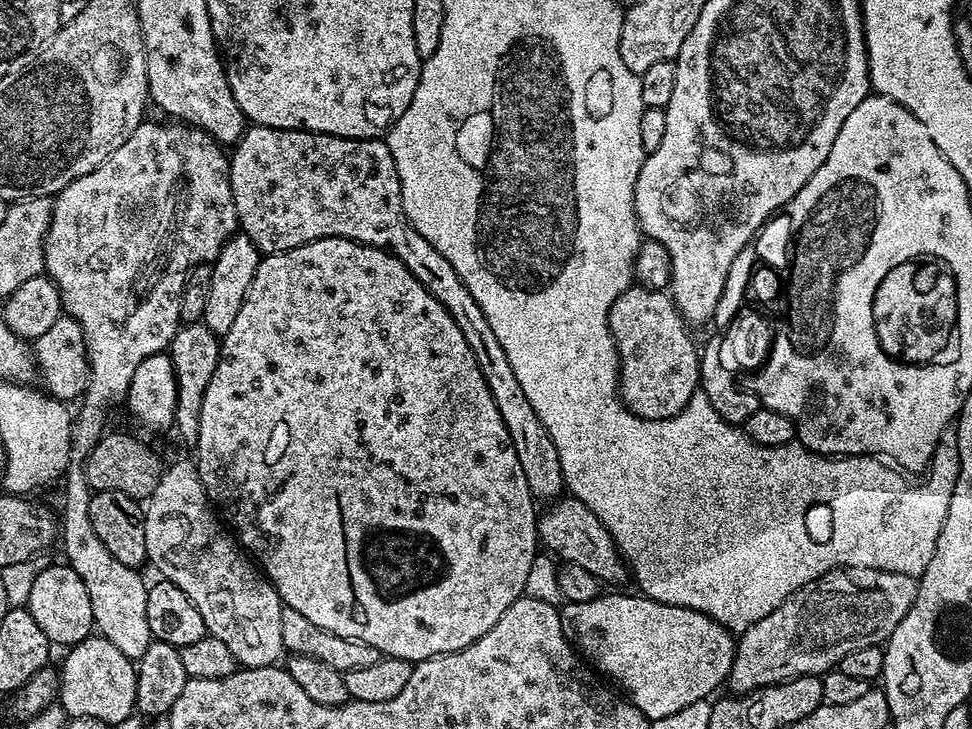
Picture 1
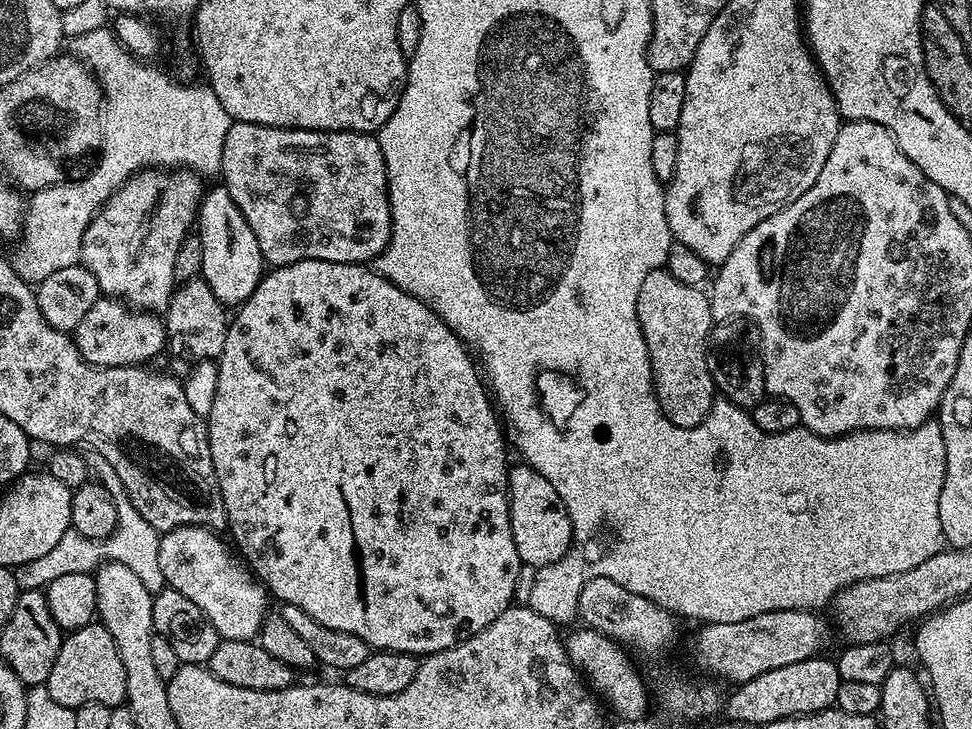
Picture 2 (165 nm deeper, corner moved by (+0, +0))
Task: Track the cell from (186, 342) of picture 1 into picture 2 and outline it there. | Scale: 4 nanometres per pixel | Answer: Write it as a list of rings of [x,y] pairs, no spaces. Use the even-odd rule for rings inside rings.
[[[203,278],[185,280],[173,291],[168,308],[162,313],[166,344],[180,356],[189,356],[192,362],[219,361],[226,346],[226,334],[230,323],[229,309],[218,298]]]

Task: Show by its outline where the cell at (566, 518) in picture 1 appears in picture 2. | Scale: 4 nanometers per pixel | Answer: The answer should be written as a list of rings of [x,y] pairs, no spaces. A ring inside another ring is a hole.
[[[523,462],[513,463],[508,469],[508,505],[510,528],[514,534],[514,546],[518,546],[521,565],[535,570],[550,562],[558,562],[572,547],[572,522],[566,514],[558,490],[538,474],[538,470]]]

